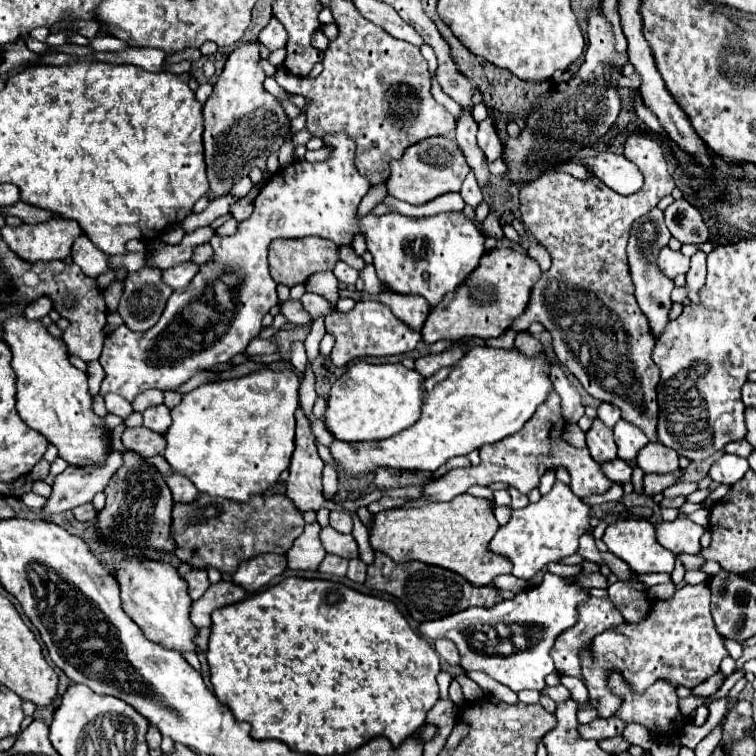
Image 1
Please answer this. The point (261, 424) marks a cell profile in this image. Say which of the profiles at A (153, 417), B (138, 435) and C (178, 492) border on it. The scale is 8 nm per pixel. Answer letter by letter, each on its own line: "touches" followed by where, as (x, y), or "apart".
A: touches (170, 423)
B: touches (166, 443)
C: touches (188, 478)

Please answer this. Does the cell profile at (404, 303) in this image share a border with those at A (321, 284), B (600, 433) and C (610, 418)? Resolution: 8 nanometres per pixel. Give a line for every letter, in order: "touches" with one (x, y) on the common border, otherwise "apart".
A: apart
B: apart
C: apart

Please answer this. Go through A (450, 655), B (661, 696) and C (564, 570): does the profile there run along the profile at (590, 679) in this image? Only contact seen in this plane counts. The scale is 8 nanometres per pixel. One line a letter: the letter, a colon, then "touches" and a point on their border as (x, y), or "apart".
A: apart
B: touches (630, 689)
C: apart

